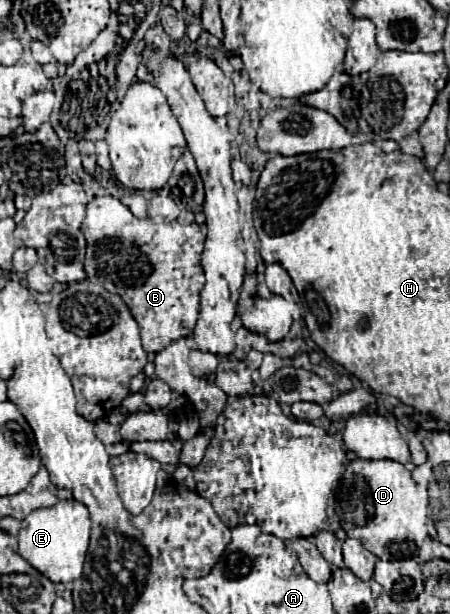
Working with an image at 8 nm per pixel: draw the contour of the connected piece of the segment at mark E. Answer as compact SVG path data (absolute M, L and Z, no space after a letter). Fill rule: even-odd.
M68 499L58 501L54 507L36 509L26 519L20 521L18 531L18 555L38 569L52 583L70 583L76 581L82 573L90 540L90 517L82 503Z

